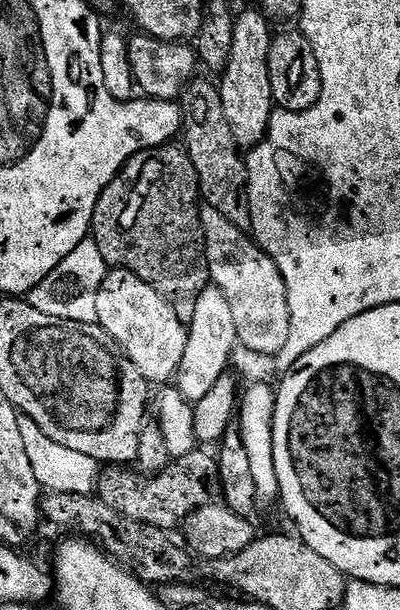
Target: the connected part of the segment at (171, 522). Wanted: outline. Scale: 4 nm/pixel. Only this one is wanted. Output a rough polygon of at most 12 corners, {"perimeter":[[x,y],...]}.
{"perimeter":[[196,449],[150,477],[108,466],[97,496],[168,533],[220,494],[219,461]]}

